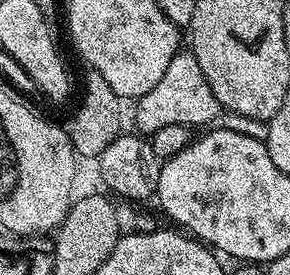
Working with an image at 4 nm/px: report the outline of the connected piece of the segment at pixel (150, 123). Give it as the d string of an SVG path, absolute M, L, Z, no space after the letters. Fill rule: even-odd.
M181 50L177 53L173 62L169 62L165 74L161 74L157 86L153 86L149 94L134 101L133 108L135 108L134 131L147 138L165 126L181 126L182 124L211 126L221 115L217 94L213 94L209 81L206 80L205 73L201 70L201 62L197 62L197 58L190 50Z

